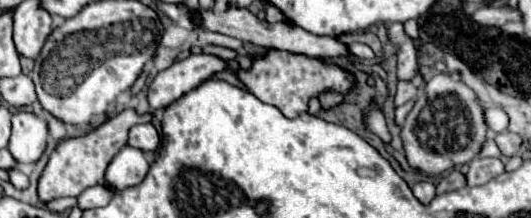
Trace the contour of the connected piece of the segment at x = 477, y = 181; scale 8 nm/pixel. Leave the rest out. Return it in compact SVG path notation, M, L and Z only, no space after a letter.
M476 157L470 163L470 171L466 173L466 181L470 187L474 185L484 185L490 179L494 179L496 175L504 173L504 163L500 159L480 159Z

